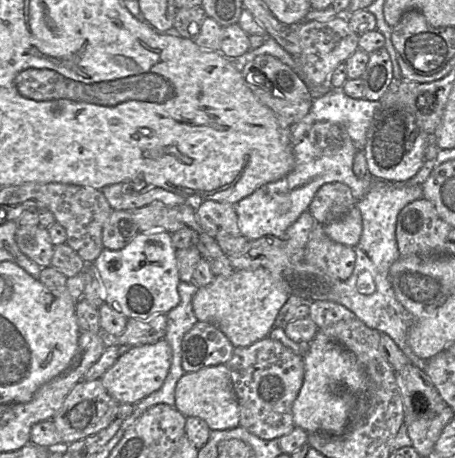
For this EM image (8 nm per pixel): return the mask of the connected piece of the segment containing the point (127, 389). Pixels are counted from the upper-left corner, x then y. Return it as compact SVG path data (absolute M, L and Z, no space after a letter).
M165 339L132 347L118 357L100 378L107 392L121 404L135 405L163 385L172 362L172 349Z

